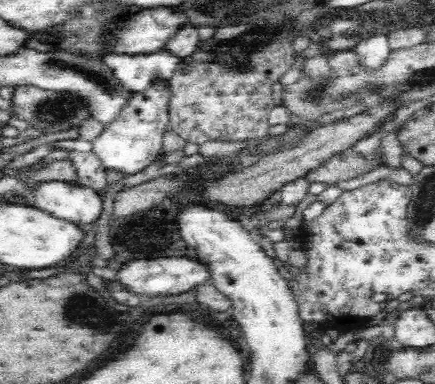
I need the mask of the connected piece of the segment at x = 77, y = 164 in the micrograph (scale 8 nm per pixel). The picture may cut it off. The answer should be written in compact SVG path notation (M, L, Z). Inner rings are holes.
M67 152L67 158L75 168L75 183L81 187L88 187L97 192L108 188L107 172L101 159L91 152Z

